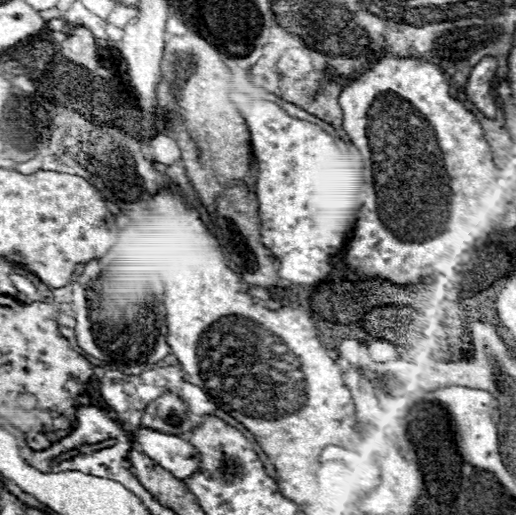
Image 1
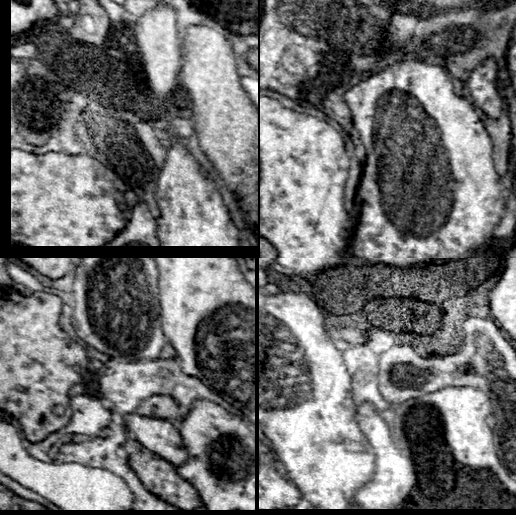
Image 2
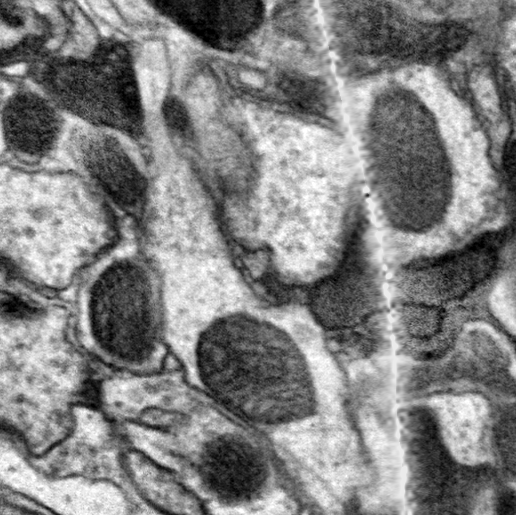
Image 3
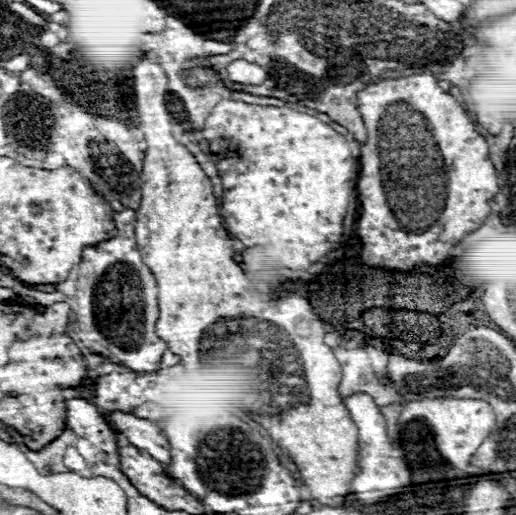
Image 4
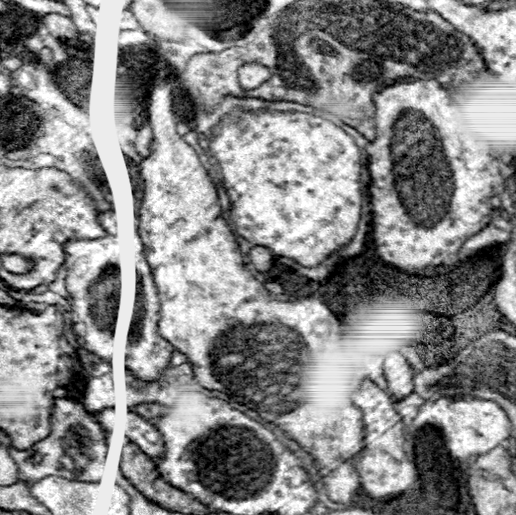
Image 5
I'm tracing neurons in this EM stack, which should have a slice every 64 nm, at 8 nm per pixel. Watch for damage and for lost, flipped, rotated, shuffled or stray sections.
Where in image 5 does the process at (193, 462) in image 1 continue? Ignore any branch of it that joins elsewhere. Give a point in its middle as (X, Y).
(141, 433)

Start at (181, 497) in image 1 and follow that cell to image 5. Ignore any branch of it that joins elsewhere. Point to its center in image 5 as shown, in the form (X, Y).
(141, 471)

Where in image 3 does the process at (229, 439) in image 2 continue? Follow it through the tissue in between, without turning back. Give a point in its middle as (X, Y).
(233, 475)

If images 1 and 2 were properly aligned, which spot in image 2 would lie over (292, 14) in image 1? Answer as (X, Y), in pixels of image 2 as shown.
(296, 9)

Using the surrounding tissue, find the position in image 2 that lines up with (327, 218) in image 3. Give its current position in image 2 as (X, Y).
(327, 213)

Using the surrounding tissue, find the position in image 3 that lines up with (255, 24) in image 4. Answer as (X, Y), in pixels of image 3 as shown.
(256, 29)

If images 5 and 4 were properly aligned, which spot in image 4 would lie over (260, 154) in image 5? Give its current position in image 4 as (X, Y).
(255, 154)

